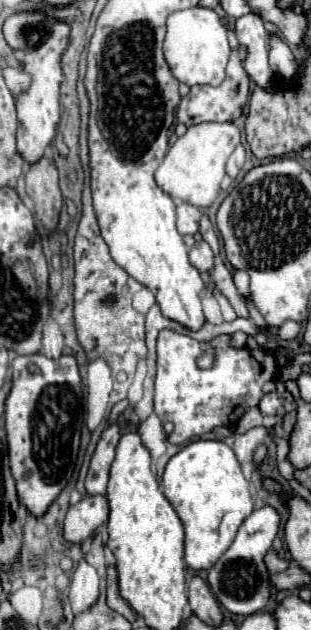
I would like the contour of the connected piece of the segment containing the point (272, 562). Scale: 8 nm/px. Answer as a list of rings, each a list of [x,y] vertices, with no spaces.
[[[270,550],[270,552],[268,552],[268,556],[266,556],[266,564],[268,564],[268,570],[270,570],[270,574],[284,572],[284,570],[290,566],[290,562],[288,562],[288,560],[282,560],[282,558],[278,558],[274,550]]]

